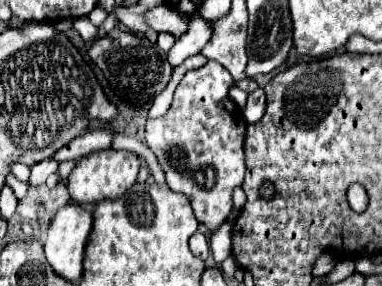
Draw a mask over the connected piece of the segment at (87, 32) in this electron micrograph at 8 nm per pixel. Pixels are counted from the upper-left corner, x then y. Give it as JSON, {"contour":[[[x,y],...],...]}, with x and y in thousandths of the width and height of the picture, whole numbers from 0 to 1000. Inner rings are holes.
{"contour":[[[202,66],[196,73],[196,101],[212,115],[212,129],[223,143],[243,143],[254,129],[254,94],[233,66]]]}

